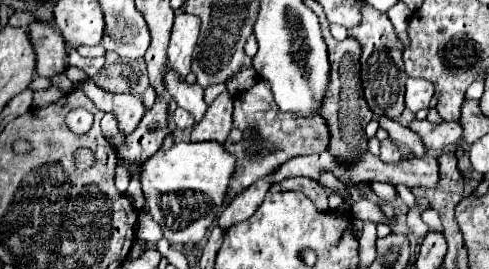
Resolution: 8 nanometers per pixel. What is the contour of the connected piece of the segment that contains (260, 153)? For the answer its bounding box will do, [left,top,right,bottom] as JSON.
[223,79,329,197]

